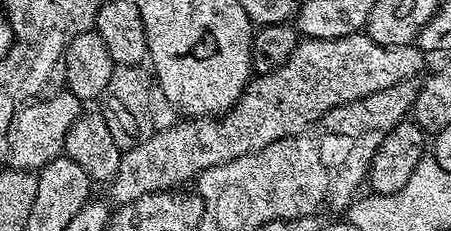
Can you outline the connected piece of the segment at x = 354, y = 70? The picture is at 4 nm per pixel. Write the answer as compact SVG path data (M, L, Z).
M360 31L353 35L345 35L341 39L300 40L293 55L280 69L268 73L260 73L248 81L247 88L239 97L239 102L228 113L216 117L193 117L179 119L176 125L168 129L160 128L152 133L145 143L137 143L137 147L125 149L119 155L119 169L110 181L106 182L106 196L116 206L128 205L141 195L162 193L183 187L187 180L198 178L209 167L217 167L221 163L229 163L233 159L241 159L241 155L260 153L269 143L277 143L277 139L294 137L303 129L308 129L321 115L325 115L333 107L344 105L346 101L356 101L365 95L373 95L377 91L385 91L385 87L393 87L402 81L418 78L423 69L425 54L418 44L382 45L377 43L366 32Z

